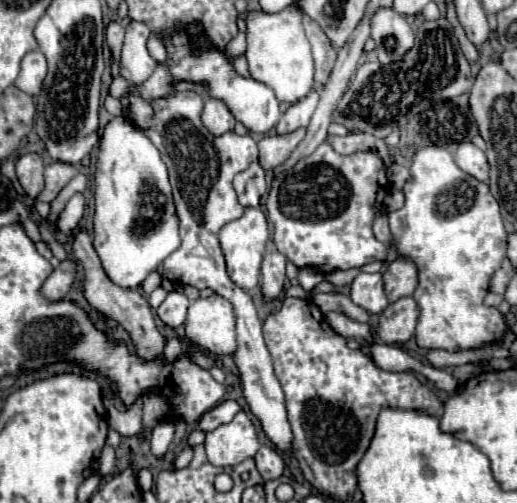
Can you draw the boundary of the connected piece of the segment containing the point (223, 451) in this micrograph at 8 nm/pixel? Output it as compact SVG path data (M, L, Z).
M240 411L230 423L210 431L206 435L204 447L208 461L214 467L230 467L242 463L248 457L254 457L260 449L260 443L252 421L244 411Z

